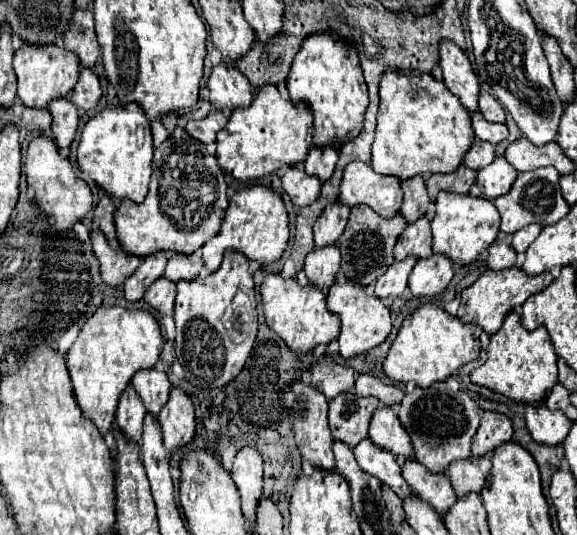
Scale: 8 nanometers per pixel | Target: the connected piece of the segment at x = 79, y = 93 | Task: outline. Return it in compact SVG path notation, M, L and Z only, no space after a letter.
M82 67L80 79L78 79L78 83L68 99L80 109L80 113L88 113L96 107L100 97L102 97L102 89L100 89L98 75L92 69Z

